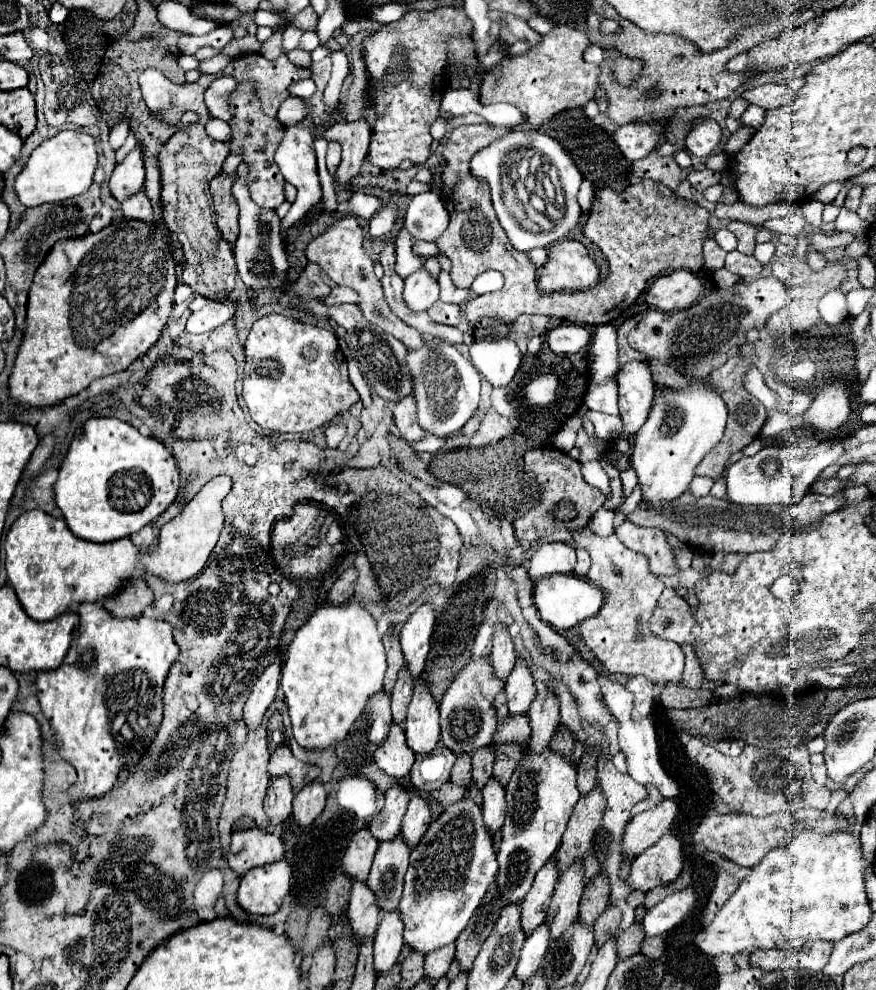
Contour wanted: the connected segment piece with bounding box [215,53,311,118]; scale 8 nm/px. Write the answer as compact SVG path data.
M252 53L249 55L242 55L234 59L223 72L219 72L215 78L219 76L233 76L237 82L255 82L257 84L257 98L261 100L261 108L265 114L269 114L271 118L275 118L277 110L279 110L279 104L281 100L285 100L289 96L287 92L287 86L291 82L297 82L297 80L303 80L303 78L311 78L311 70L307 68L297 68L295 64L289 62L289 58L285 54L281 54L277 60L267 60L265 56L261 56L260 53Z

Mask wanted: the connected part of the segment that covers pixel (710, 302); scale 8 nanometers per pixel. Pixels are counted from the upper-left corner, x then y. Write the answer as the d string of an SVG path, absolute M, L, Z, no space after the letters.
M759 278L753 282L739 282L735 288L719 288L701 298L699 304L677 310L677 312L657 312L649 308L643 312L637 328L629 334L631 348L647 356L651 376L657 388L683 388L689 380L689 372L683 368L691 364L691 358L709 352L735 352L745 344L745 332L749 328L759 328L773 312L789 302L785 286L777 278Z

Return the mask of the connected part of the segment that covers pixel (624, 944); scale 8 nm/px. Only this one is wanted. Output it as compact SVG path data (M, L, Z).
M633 924L625 932L619 932L617 934L617 956L623 960L623 958L637 954L643 938L645 938L645 934L643 934L641 924Z

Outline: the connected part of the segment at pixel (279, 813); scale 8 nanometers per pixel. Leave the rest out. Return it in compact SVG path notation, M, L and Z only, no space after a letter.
M287 776L271 780L271 786L269 786L267 798L265 798L265 814L269 816L273 826L285 822L291 816L293 798L295 798L295 792L293 792Z

